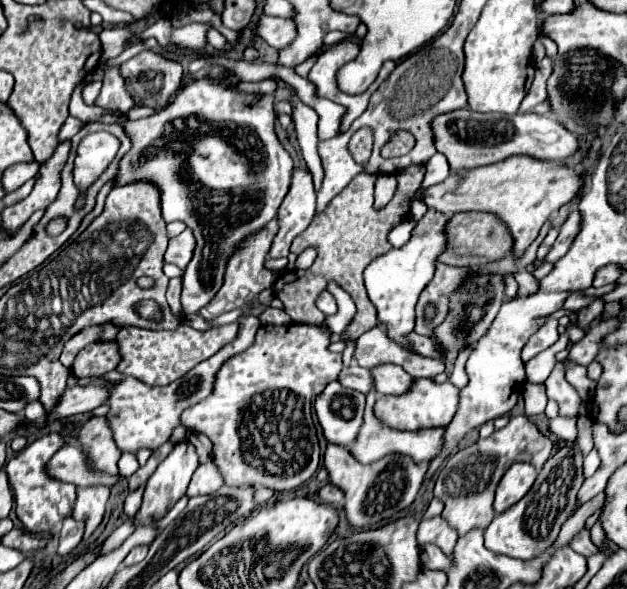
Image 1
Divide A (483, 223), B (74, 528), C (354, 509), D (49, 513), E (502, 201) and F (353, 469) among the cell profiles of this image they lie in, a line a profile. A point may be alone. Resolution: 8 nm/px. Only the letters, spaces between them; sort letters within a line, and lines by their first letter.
A
B
C F
D
E

